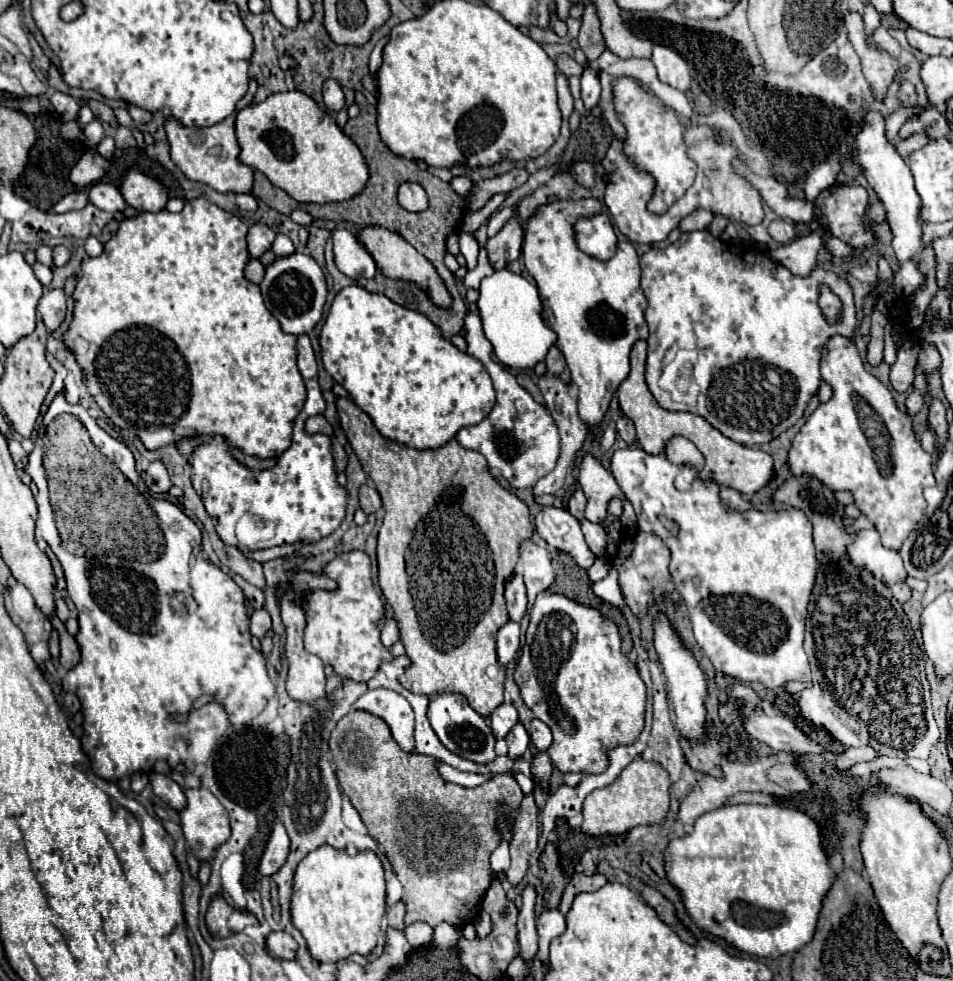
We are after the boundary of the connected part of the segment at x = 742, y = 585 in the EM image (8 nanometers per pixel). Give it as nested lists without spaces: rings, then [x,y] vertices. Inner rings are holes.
[[[638,446],[618,448],[610,458],[610,474],[618,482],[626,500],[634,506],[638,528],[658,534],[672,552],[670,576],[686,602],[700,650],[710,658],[718,672],[740,682],[756,680],[768,688],[784,686],[788,680],[810,682],[810,664],[802,648],[806,608],[816,576],[810,520],[802,510],[794,508],[782,508],[780,512],[766,514],[758,510],[746,510],[742,514],[728,512],[720,504],[718,486],[710,480],[704,484],[694,480],[690,492],[676,490],[674,478],[678,472],[678,466],[674,466],[664,454],[648,454]],[[658,516],[678,522],[678,536],[672,536],[658,522]]]

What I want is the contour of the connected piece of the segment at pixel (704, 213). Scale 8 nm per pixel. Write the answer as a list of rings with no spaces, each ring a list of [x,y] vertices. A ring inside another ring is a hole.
[[[696,210],[692,212],[690,216],[686,216],[682,222],[680,222],[680,232],[692,232],[692,230],[704,230],[708,228],[708,224],[712,222],[712,214],[708,210]]]

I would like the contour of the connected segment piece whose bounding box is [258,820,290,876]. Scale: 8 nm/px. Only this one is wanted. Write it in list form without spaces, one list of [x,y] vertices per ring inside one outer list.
[[[280,820],[274,822],[272,826],[272,834],[270,834],[270,840],[266,844],[266,850],[260,858],[260,866],[258,866],[258,872],[262,876],[272,876],[288,858],[288,852],[290,852],[290,840],[288,840],[288,834],[282,826]]]

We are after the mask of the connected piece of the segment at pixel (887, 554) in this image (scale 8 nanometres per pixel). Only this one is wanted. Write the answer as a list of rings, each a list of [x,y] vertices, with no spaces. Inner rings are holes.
[[[876,530],[856,532],[854,542],[848,546],[848,554],[856,566],[864,566],[888,586],[894,582],[902,582],[908,576],[900,554],[896,550],[886,550]]]

